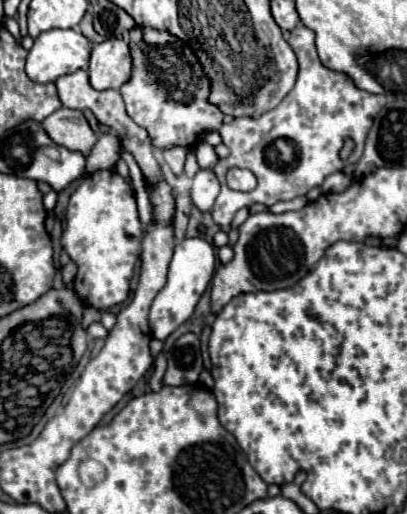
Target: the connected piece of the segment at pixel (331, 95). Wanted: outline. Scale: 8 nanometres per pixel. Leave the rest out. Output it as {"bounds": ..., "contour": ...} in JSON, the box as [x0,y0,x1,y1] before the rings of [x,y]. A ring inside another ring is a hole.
{"bounds":[210,24,386,228],"contour":[[[298,24],[292,30],[288,44],[300,62],[296,86],[288,92],[288,96],[278,104],[278,108],[266,112],[266,116],[260,116],[258,120],[236,118],[220,128],[222,142],[230,148],[230,156],[220,158],[212,166],[222,190],[210,214],[222,228],[230,226],[236,210],[244,206],[252,206],[256,202],[272,206],[282,200],[306,196],[308,190],[320,186],[326,176],[344,168],[346,162],[342,162],[340,150],[344,148],[346,138],[354,140],[348,164],[356,164],[362,156],[368,130],[372,128],[380,108],[386,104],[384,96],[358,90],[348,76],[322,66],[314,46],[314,32],[310,32],[304,24]],[[230,168],[248,168],[258,178],[258,186],[252,192],[230,190],[226,184],[226,172]]]}

